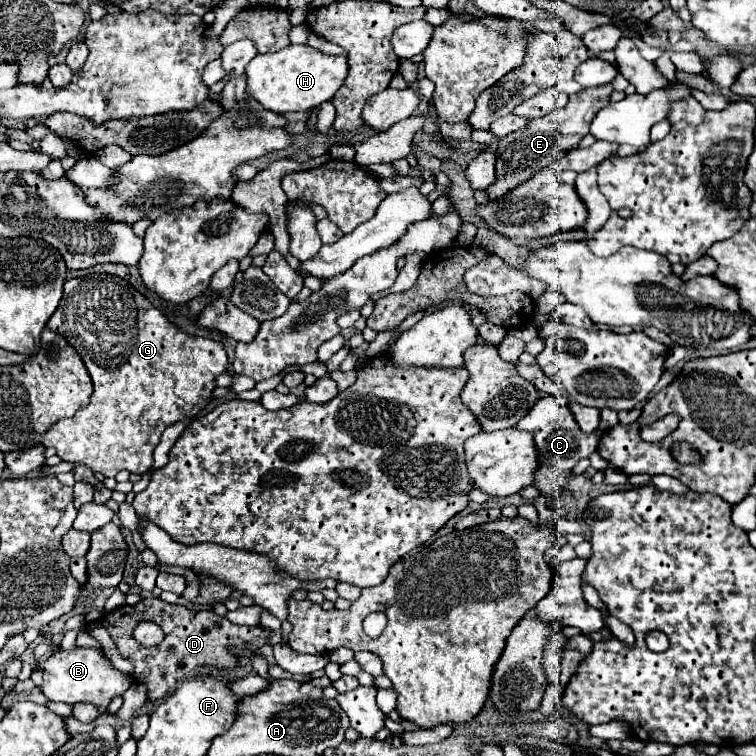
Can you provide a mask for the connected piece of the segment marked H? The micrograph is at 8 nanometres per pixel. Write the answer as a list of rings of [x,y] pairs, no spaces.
[[[288,45],[276,53],[256,55],[246,67],[246,89],[266,109],[274,113],[308,111],[328,101],[344,85],[348,61],[342,55],[326,55],[310,45]]]

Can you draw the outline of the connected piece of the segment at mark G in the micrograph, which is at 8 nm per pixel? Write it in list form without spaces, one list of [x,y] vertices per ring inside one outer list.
[[[108,273],[68,279],[64,283],[64,297],[46,327],[64,337],[78,351],[92,377],[94,393],[88,407],[82,407],[72,417],[52,425],[42,437],[42,445],[54,447],[60,459],[82,463],[94,473],[102,473],[106,477],[114,477],[120,469],[128,469],[130,473],[148,471],[154,463],[152,453],[162,431],[176,421],[184,421],[200,413],[212,399],[216,377],[228,367],[222,343],[186,335],[186,331],[168,321],[128,281]]]

